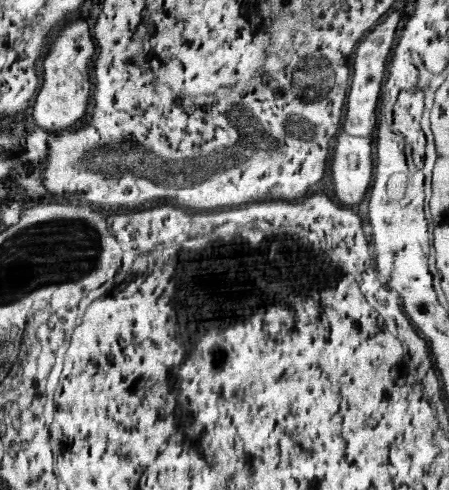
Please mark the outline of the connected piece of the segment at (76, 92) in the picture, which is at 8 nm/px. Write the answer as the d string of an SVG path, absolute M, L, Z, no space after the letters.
M72 22L64 26L52 40L48 54L42 62L42 88L34 100L34 120L38 126L46 130L66 130L86 116L88 98L90 98L90 56L94 56L96 44L92 42L92 34L86 22Z

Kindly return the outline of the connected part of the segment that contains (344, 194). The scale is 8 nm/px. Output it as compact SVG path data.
M342 132L336 138L332 156L334 192L344 204L360 204L370 188L372 176L372 140L348 136Z

